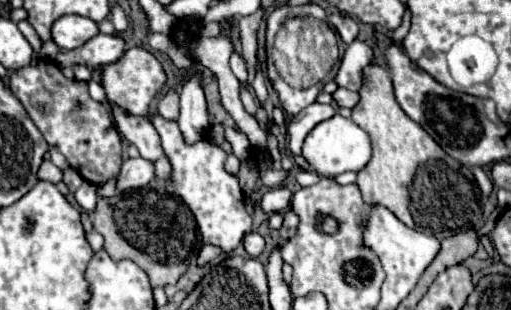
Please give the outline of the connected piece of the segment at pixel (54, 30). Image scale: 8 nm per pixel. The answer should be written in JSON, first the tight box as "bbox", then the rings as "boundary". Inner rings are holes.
{"bbox":[51,16,99,50],"boundary":[[[61,16],[51,26],[51,38],[61,50],[75,50],[99,34],[99,26],[83,16]]]}

